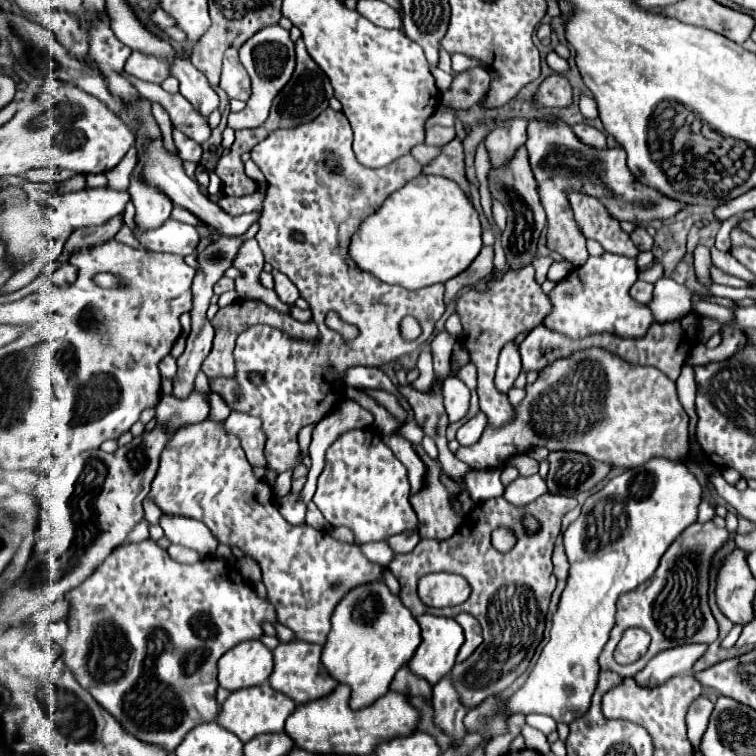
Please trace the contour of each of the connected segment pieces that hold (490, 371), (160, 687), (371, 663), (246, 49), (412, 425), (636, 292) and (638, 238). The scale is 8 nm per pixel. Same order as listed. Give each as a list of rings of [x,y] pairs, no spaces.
[[[528,265],[520,271],[508,271],[502,277],[502,281],[496,281],[496,283],[486,281],[486,283],[490,287],[488,293],[478,293],[478,291],[470,289],[456,301],[456,313],[462,319],[464,333],[468,333],[460,341],[464,343],[464,347],[468,347],[468,351],[472,355],[472,363],[478,367],[476,391],[478,391],[480,411],[484,411],[488,415],[488,423],[500,425],[500,423],[506,423],[508,415],[512,415],[512,405],[510,405],[508,397],[500,395],[500,391],[496,391],[496,387],[492,385],[500,349],[508,341],[512,341],[518,333],[528,333],[532,327],[538,327],[552,311],[550,309],[552,301],[542,291],[542,287],[536,283],[532,265]]]
[[[152,539],[116,547],[116,551],[112,551],[112,555],[108,555],[108,559],[96,569],[96,573],[90,575],[80,587],[76,587],[76,591],[72,591],[72,595],[66,595],[66,599],[72,603],[72,609],[66,619],[70,633],[68,633],[68,639],[64,641],[64,663],[74,673],[76,681],[108,713],[112,713],[128,733],[132,733],[138,739],[148,741],[148,743],[160,743],[162,747],[168,747],[168,751],[174,751],[190,729],[194,729],[200,723],[214,721],[218,717],[218,703],[216,703],[216,689],[218,689],[216,663],[218,663],[218,659],[234,645],[238,645],[246,639],[258,639],[264,633],[262,621],[270,621],[270,623],[276,621],[272,603],[268,603],[268,599],[260,599],[256,595],[256,591],[242,579],[242,575],[234,567],[230,567],[224,559],[216,557],[210,561],[198,561],[194,565],[182,565],[182,563],[176,563],[174,559],[170,559],[170,555],[164,549],[160,549]]]
[[[368,583],[338,603],[332,615],[332,635],[322,649],[322,663],[338,683],[350,685],[350,707],[362,709],[390,689],[396,671],[412,659],[418,645],[420,627],[400,597],[392,595],[384,583]]]
[[[280,25],[264,27],[252,39],[248,39],[248,43],[244,43],[244,47],[240,47],[240,61],[252,79],[252,95],[240,113],[228,115],[228,127],[232,127],[234,131],[260,127],[260,123],[264,123],[264,119],[268,117],[268,107],[272,105],[272,99],[292,77],[294,43],[290,41],[290,33],[286,29],[282,29]]]
[[[408,421],[402,425],[400,429],[400,435],[412,443],[420,443],[424,439],[424,431],[420,429],[420,425],[416,421]]]
[[[636,281],[630,287],[630,295],[632,299],[640,301],[640,303],[648,303],[652,299],[652,283],[644,283],[644,281]]]
[[[640,225],[630,233],[630,239],[638,247],[638,251],[650,251],[652,249],[652,243],[654,243],[652,237],[648,235],[648,231],[644,227],[640,227]]]

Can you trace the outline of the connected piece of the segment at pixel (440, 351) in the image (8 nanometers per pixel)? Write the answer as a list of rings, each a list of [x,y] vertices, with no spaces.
[[[446,331],[438,333],[432,339],[432,343],[430,343],[430,347],[432,347],[432,361],[434,361],[434,373],[436,375],[444,375],[444,379],[448,377],[448,359],[452,355],[454,343],[456,343],[456,339],[450,333],[446,333]]]

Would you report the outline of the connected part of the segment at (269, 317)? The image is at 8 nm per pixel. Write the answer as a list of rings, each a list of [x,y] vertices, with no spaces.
[[[236,299],[232,305],[220,309],[216,313],[216,317],[212,319],[212,325],[214,325],[215,336],[213,339],[212,351],[210,355],[206,357],[202,364],[202,371],[209,377],[232,377],[235,374],[235,361],[233,356],[234,339],[250,325],[256,325],[256,323],[266,323],[266,325],[272,325],[272,327],[278,327],[282,331],[286,331],[288,335],[292,337],[300,337],[300,339],[314,339],[316,337],[316,323],[314,321],[308,321],[308,323],[300,323],[296,321],[292,315],[288,313],[278,313],[278,311],[272,311],[272,307],[268,307],[264,301],[260,299]]]

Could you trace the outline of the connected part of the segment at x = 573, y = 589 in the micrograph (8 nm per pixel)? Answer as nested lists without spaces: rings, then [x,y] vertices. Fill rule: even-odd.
[[[656,457],[640,467],[626,469],[624,473],[610,479],[598,493],[586,499],[582,515],[564,533],[564,547],[570,561],[570,577],[554,613],[550,641],[544,645],[522,689],[506,699],[502,707],[502,713],[506,717],[512,717],[516,713],[544,713],[554,717],[556,721],[572,723],[572,719],[584,715],[600,673],[598,655],[608,641],[610,629],[614,627],[616,599],[622,593],[636,589],[640,583],[654,575],[664,551],[688,525],[698,519],[700,501],[702,485],[696,481],[694,473],[690,473],[682,461],[672,461],[666,457]]]

